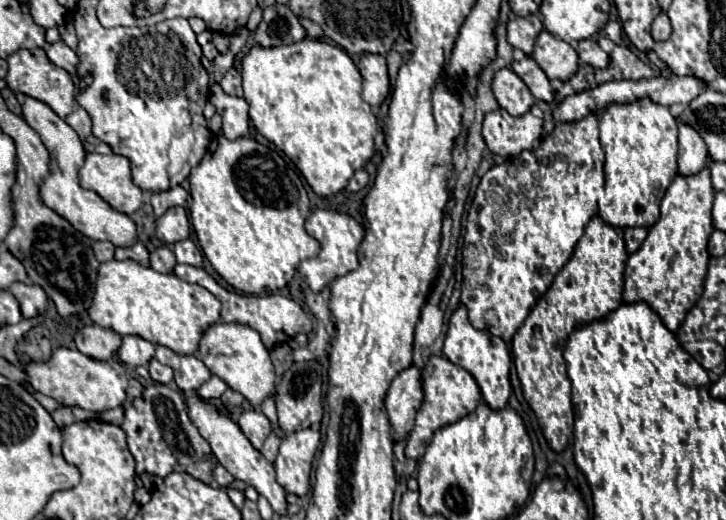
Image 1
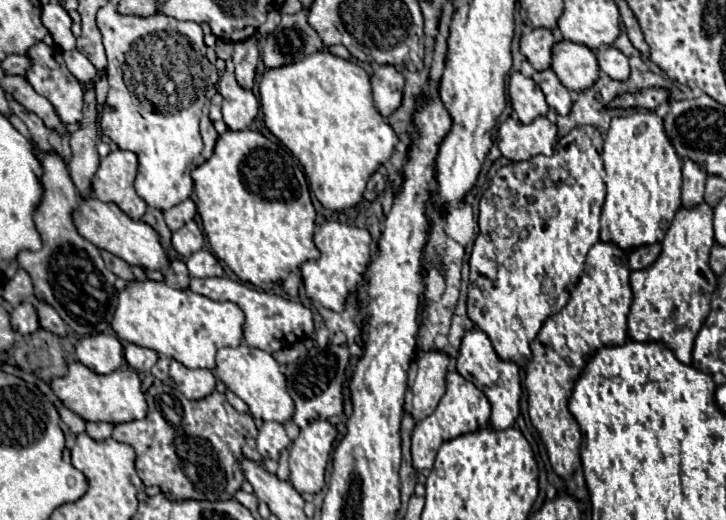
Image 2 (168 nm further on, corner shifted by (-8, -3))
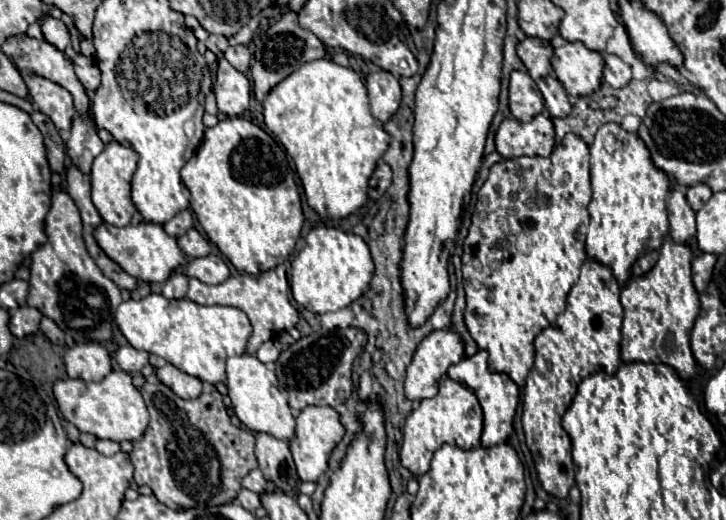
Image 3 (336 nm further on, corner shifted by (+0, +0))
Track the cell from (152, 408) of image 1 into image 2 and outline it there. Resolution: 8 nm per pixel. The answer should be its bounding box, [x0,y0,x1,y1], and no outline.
[112,384,260,500]

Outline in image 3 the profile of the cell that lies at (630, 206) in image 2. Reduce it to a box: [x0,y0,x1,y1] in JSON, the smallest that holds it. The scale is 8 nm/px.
[586,123,668,287]

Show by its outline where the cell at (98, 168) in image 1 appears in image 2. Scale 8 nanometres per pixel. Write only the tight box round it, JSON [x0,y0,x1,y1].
[92,150,146,220]

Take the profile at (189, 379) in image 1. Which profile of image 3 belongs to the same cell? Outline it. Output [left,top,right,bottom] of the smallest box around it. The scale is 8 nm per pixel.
[156,363,202,399]

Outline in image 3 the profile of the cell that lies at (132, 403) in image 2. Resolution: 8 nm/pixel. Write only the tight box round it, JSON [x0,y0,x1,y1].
[54,371,148,441]

